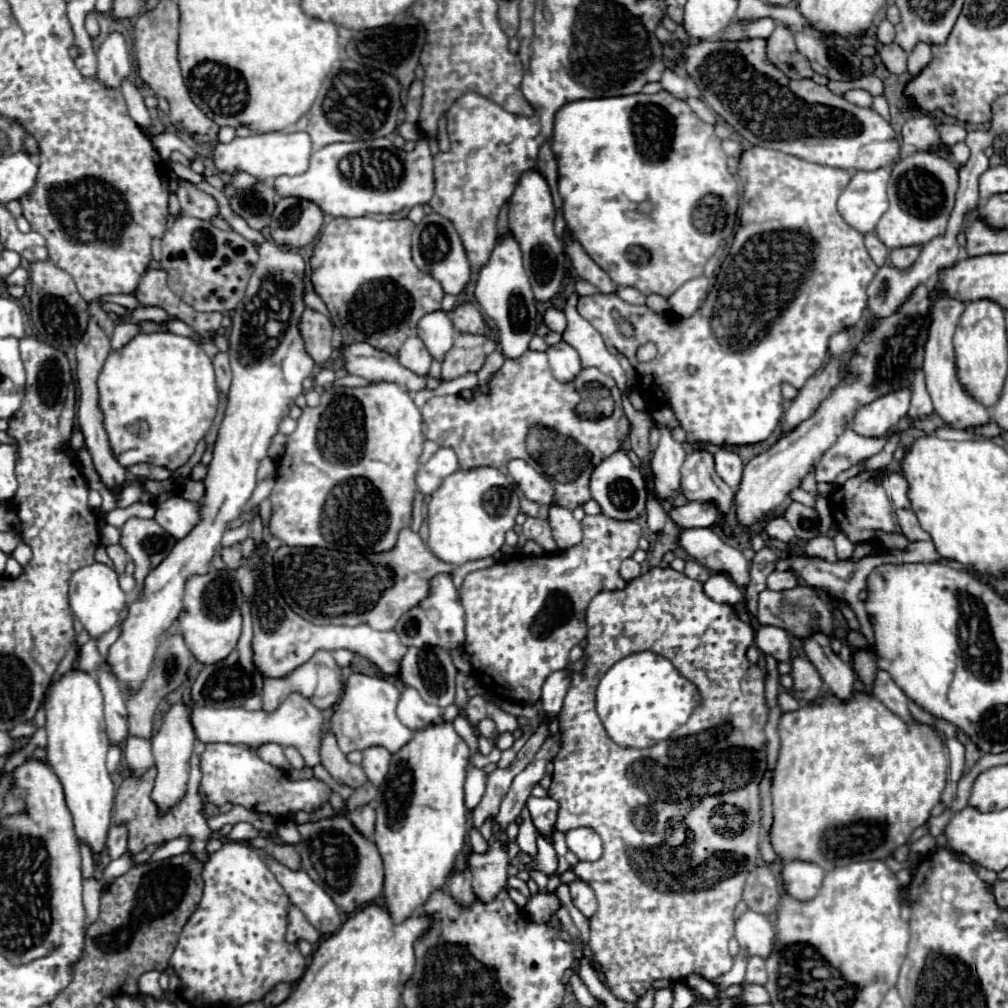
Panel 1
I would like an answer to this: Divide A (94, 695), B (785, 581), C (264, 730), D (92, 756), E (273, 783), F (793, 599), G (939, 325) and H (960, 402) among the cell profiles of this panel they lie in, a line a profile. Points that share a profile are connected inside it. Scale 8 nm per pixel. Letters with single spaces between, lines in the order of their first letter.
A D
B
C
E
F
G H

